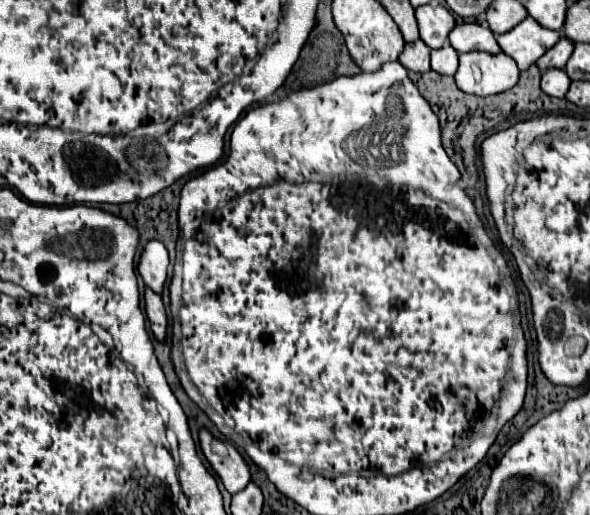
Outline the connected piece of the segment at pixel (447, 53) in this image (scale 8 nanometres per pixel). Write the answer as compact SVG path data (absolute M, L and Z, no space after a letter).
M445 45L441 49L431 51L431 69L441 75L455 75L457 71L457 51L453 51L451 45Z

